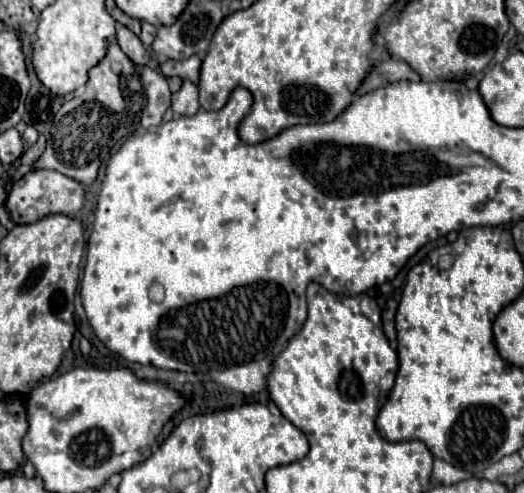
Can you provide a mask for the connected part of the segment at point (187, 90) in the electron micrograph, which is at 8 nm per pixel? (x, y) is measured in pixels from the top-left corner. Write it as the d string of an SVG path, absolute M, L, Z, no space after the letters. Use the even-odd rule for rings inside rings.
M183 80L179 92L173 94L173 112L179 116L193 116L199 110L199 90L193 82Z

